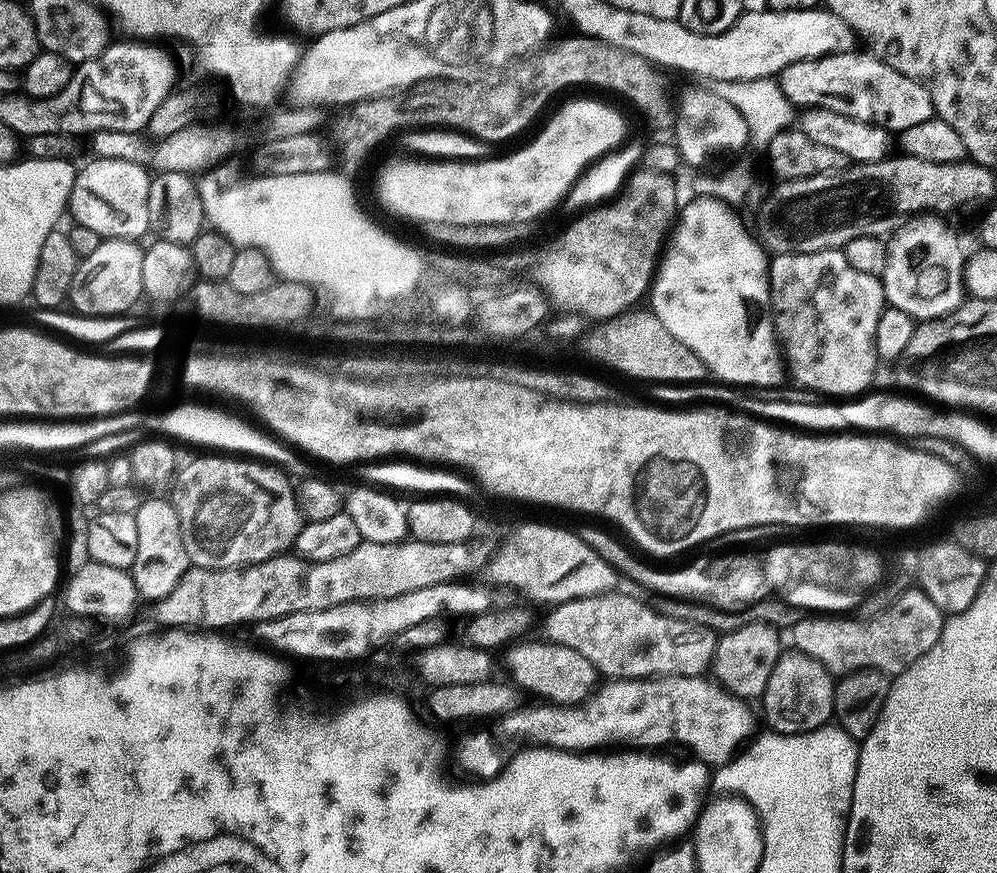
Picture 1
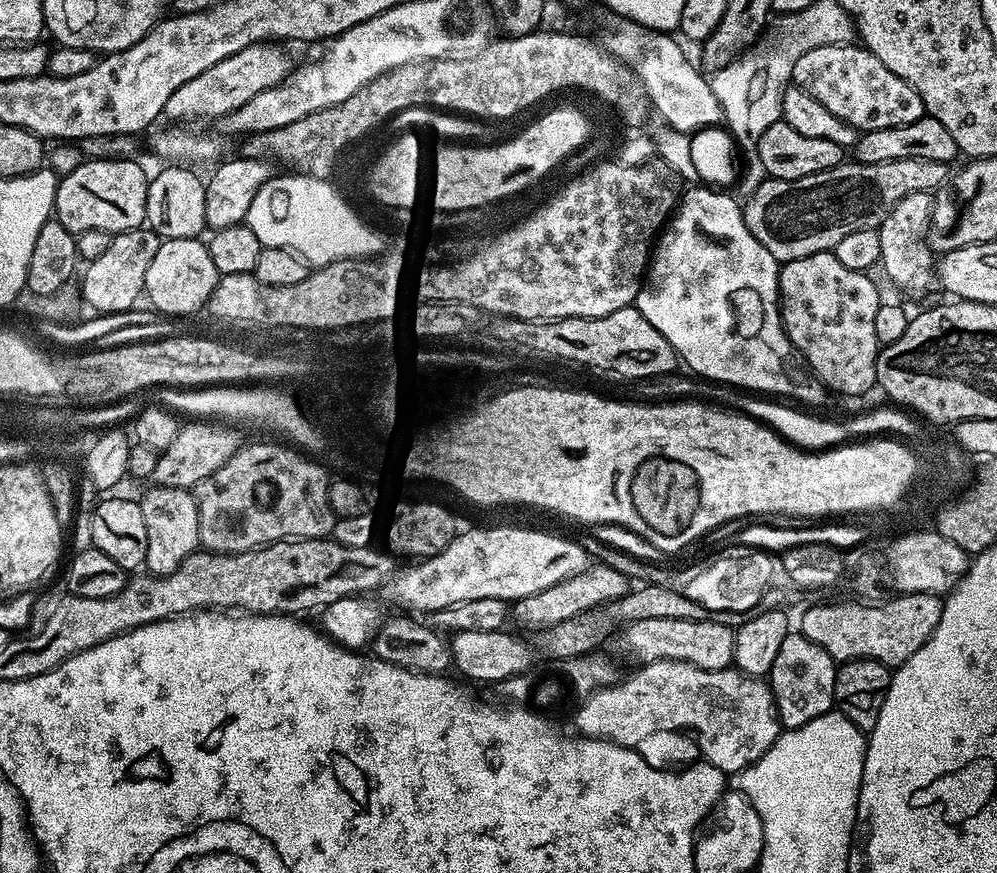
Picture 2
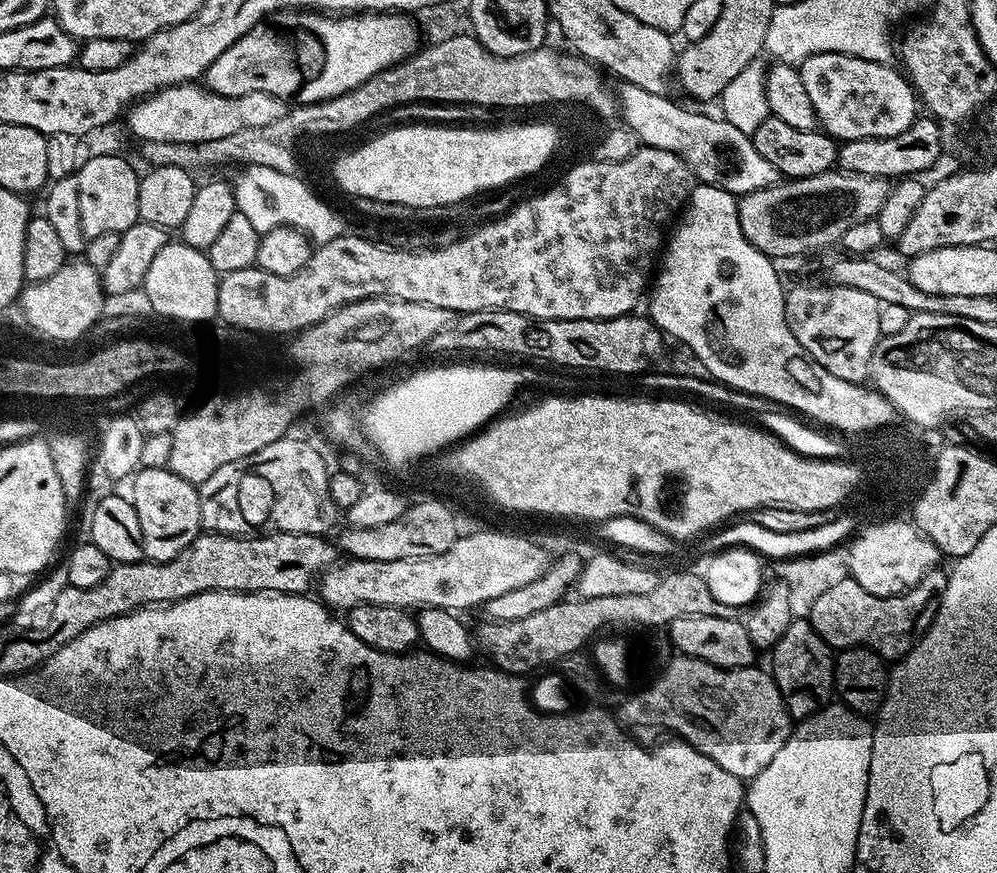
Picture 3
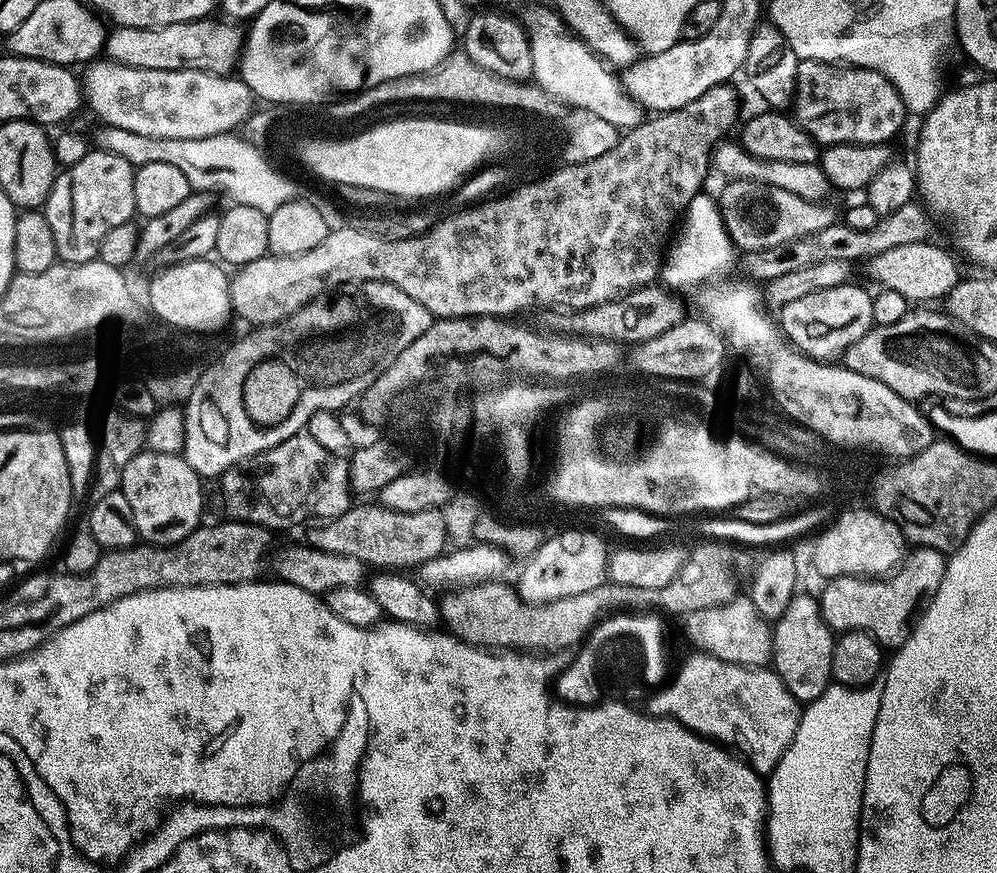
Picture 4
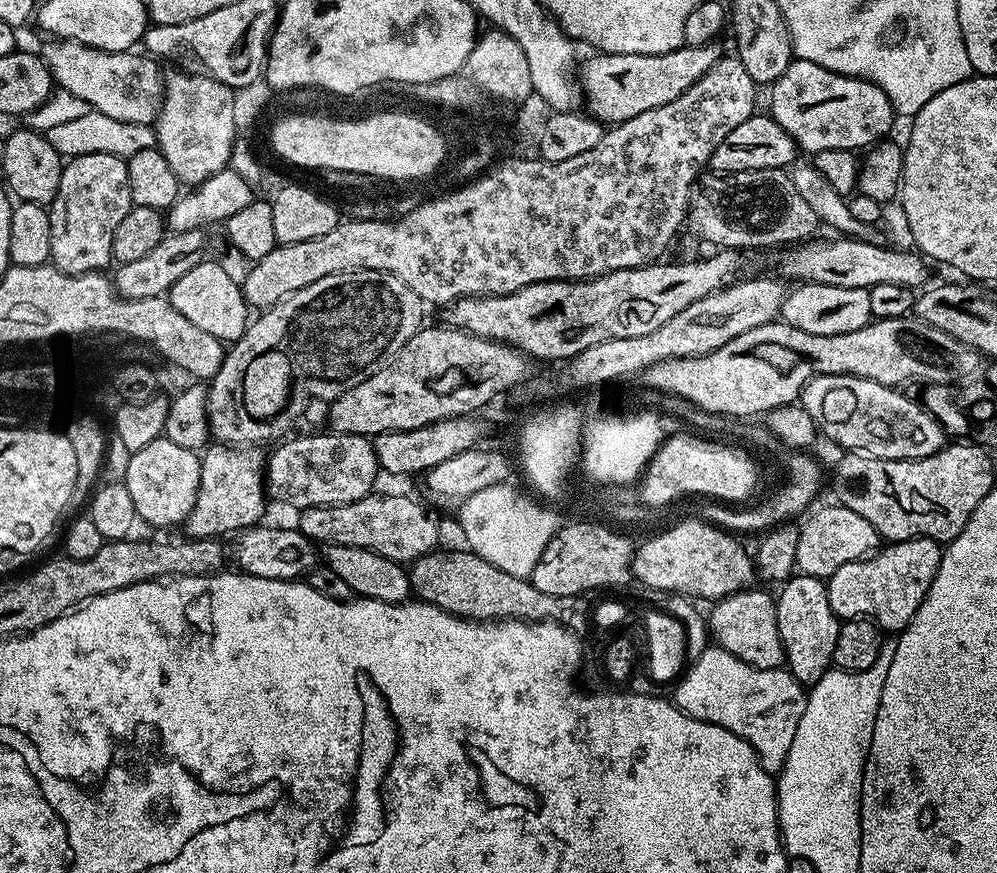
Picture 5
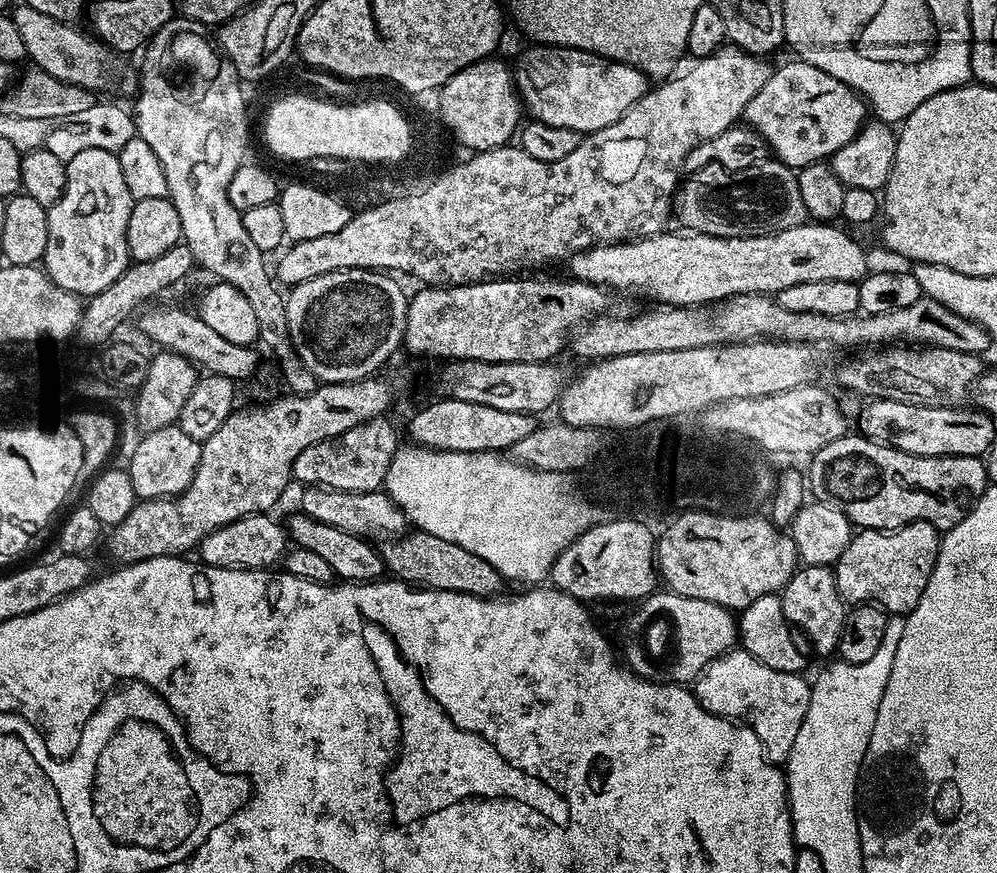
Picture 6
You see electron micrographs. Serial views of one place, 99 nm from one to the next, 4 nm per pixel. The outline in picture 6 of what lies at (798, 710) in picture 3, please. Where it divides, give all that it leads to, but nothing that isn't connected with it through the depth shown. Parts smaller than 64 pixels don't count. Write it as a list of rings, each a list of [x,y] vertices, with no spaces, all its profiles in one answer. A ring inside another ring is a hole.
[[[804,564],[797,567],[795,574],[786,582],[786,586],[780,589],[778,595],[789,624],[792,625],[793,629],[800,631],[801,628],[804,631],[805,638],[812,643],[812,648],[818,655],[828,656],[831,652],[833,655],[839,649],[840,635],[842,634],[842,626],[846,615],[846,601],[840,596],[835,571],[829,565]]]

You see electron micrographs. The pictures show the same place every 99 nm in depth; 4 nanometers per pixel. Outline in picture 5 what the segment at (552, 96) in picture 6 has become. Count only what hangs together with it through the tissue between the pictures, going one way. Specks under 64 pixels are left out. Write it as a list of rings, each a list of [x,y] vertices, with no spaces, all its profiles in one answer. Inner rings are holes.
[[[715,43],[703,44],[697,48],[685,46],[683,48],[675,48],[673,52],[667,52],[661,56],[655,56],[654,54],[614,54],[613,52],[592,54],[592,57],[590,57],[581,68],[580,65],[578,68],[578,85],[582,93],[583,103],[586,106],[588,103],[589,110],[587,109],[587,111],[605,126],[615,126],[622,122],[626,122],[630,118],[638,118],[638,114],[646,114],[646,110],[654,110],[654,106],[666,106],[666,102],[674,102],[674,98],[678,98],[678,94],[682,94],[688,90],[690,86],[694,86],[694,82],[698,82],[698,78],[702,78],[702,74],[706,74],[706,70],[710,70],[710,66],[714,66],[716,61],[721,59],[722,52],[719,52],[716,47],[717,45]]]

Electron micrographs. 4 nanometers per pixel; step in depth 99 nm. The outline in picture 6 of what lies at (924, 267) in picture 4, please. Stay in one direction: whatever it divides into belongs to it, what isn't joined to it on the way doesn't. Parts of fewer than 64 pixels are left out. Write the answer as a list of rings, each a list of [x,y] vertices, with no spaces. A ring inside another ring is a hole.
[[[805,222],[781,232],[765,236],[707,236],[705,232],[685,234],[683,231],[665,230],[658,236],[647,236],[645,240],[625,240],[623,244],[598,244],[585,252],[578,252],[567,261],[571,275],[587,284],[605,290],[621,288],[624,292],[637,292],[649,296],[652,302],[664,306],[703,306],[727,300],[729,296],[751,296],[753,294],[775,294],[786,290],[786,286],[798,286],[823,280],[859,282],[868,275],[868,256],[852,236],[835,228],[832,222]]]

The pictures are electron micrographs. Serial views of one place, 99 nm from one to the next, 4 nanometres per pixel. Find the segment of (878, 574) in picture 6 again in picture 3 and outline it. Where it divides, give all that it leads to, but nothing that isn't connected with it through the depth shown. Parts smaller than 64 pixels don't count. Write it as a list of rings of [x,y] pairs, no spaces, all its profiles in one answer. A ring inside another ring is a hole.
[[[940,571],[925,572],[914,587],[899,596],[875,596],[851,578],[835,583],[815,599],[807,620],[833,650],[870,648],[885,658],[903,658],[912,651],[918,633],[927,629],[940,608],[940,599],[948,585],[948,572]]]

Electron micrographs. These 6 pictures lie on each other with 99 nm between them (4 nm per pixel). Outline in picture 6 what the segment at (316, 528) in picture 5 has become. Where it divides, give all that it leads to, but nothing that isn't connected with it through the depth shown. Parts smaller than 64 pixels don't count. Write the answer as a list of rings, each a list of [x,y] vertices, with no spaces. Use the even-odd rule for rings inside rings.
[[[308,486],[300,496],[299,511],[306,513],[326,526],[338,526],[355,536],[365,537],[373,542],[401,535],[409,527],[410,521],[401,508],[396,507],[383,490],[374,492],[338,492],[335,488]]]

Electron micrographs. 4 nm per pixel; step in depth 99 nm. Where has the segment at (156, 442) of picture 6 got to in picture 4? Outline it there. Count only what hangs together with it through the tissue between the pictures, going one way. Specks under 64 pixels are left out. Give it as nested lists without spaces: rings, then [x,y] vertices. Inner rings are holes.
[[[141,450],[120,469],[119,492],[126,494],[134,510],[137,537],[149,544],[181,544],[194,529],[201,527],[204,516],[202,477],[174,452]],[[201,519],[201,520],[200,520]]]

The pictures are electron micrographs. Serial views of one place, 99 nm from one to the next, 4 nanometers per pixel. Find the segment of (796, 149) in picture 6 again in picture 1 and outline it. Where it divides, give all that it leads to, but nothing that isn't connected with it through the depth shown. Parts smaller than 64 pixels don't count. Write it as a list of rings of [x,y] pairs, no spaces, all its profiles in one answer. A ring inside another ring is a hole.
[[[864,50],[835,52],[832,56],[794,62],[779,72],[778,83],[797,109],[834,110],[834,114],[846,114],[846,118],[876,124],[892,134],[910,130],[910,126],[918,126],[918,122],[926,122],[934,116],[932,99],[923,86],[906,78],[906,74],[898,74],[898,70]]]

